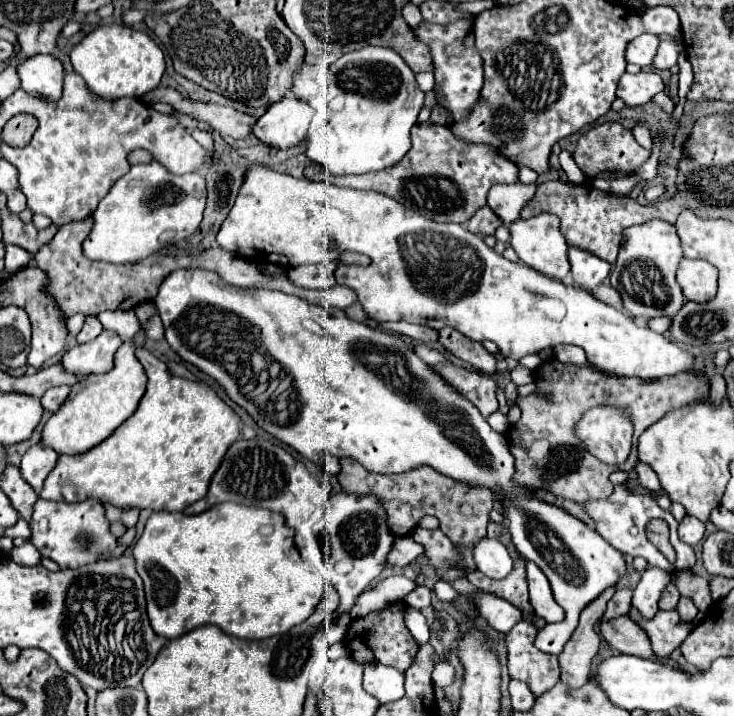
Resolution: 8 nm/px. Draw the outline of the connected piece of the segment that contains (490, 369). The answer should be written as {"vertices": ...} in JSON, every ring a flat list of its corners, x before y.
{"vertices":[[449,328,439,330,439,342,445,346,447,352,451,352,453,356,471,364,477,372,483,372,483,374,497,372,497,358,493,354,489,354,479,342,465,338,461,332,455,332]]}

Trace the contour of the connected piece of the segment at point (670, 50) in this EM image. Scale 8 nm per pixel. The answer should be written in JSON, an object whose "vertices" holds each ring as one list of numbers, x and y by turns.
{"vertices":[[661,38,657,54,653,58,653,68,655,70,669,70,671,66,677,64,679,52,683,52,683,44,679,44,671,38]]}

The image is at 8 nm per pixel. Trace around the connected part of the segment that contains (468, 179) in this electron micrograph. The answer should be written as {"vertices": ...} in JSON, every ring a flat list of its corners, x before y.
{"vertices":[[423,122,413,126,413,146,397,166,389,170,379,170,377,174,363,176,331,176,321,170,321,166,313,166,313,162,305,168,305,176,309,180,327,180,337,186,349,186,359,190,375,190,387,194,401,202,403,206,431,218,435,222,467,222,477,208,487,204,487,192,495,184,511,184,517,180,519,168,499,156,493,146,485,144,467,144,457,140,447,126]]}

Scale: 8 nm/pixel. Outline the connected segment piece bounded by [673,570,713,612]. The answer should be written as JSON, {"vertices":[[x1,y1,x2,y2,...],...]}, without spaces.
{"vertices":[[675,572,673,574,673,584,681,592,681,596,687,596,695,602,695,606,705,612,711,606,711,590,709,590,709,580,701,576,693,576,693,572]]}

